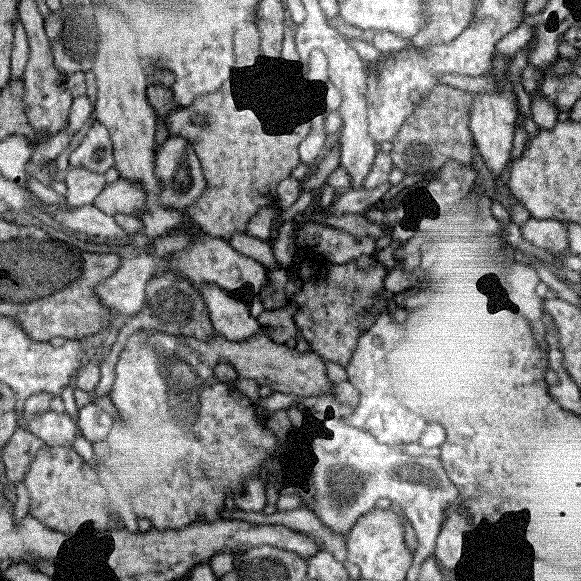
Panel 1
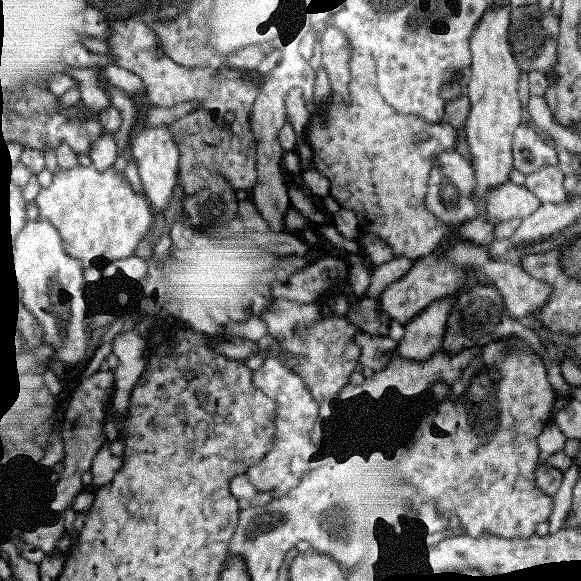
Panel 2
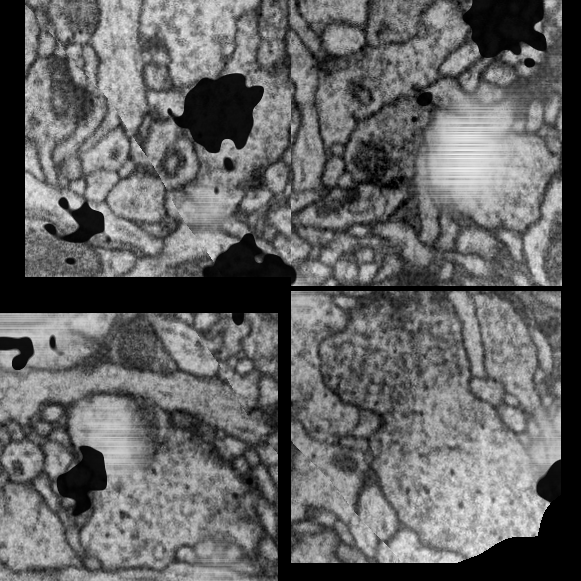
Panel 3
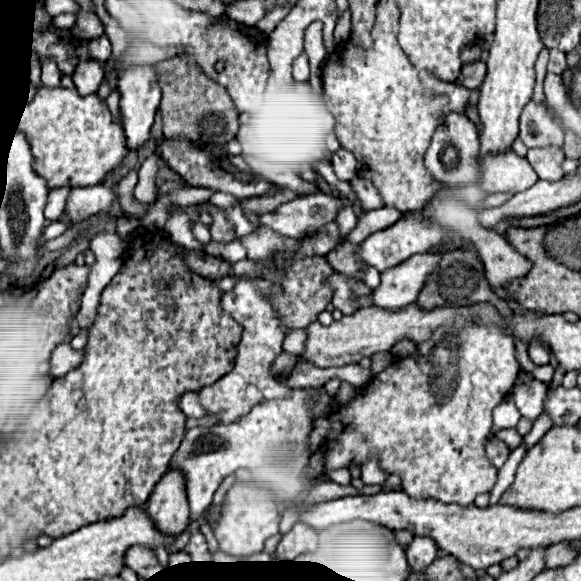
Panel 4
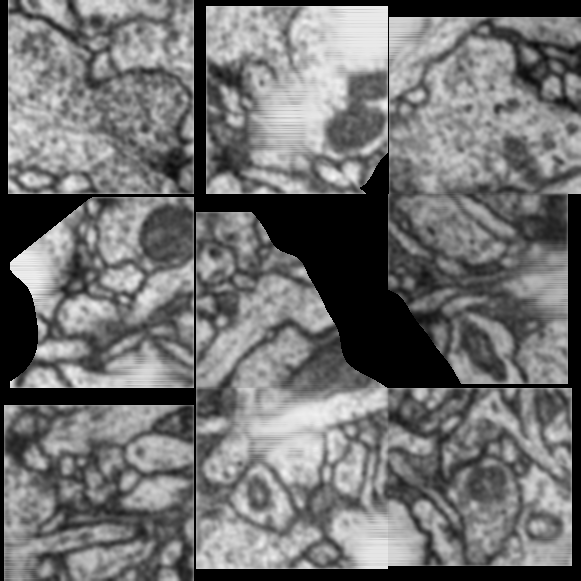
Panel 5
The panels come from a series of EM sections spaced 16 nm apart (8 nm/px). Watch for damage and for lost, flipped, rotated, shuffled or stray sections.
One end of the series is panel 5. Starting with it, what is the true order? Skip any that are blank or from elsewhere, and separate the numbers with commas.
5, 3, 4, 2, 1

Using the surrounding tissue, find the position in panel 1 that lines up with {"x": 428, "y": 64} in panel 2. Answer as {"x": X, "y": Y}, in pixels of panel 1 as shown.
{"x": 181, "y": 49}

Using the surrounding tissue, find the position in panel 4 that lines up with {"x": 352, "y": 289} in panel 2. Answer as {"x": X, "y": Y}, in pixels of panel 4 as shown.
{"x": 337, "y": 230}

